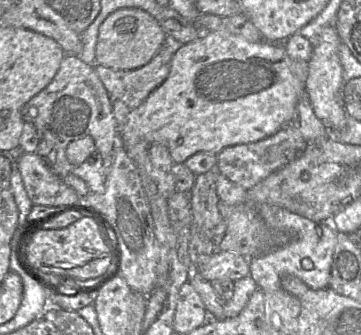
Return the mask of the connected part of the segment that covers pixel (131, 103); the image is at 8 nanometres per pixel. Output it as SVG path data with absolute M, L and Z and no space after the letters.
M163 44L148 64L133 70L114 70L100 64L95 65L96 72L112 102L119 132L126 124L129 114L140 106L166 80L170 72L171 60L174 53L170 47Z

